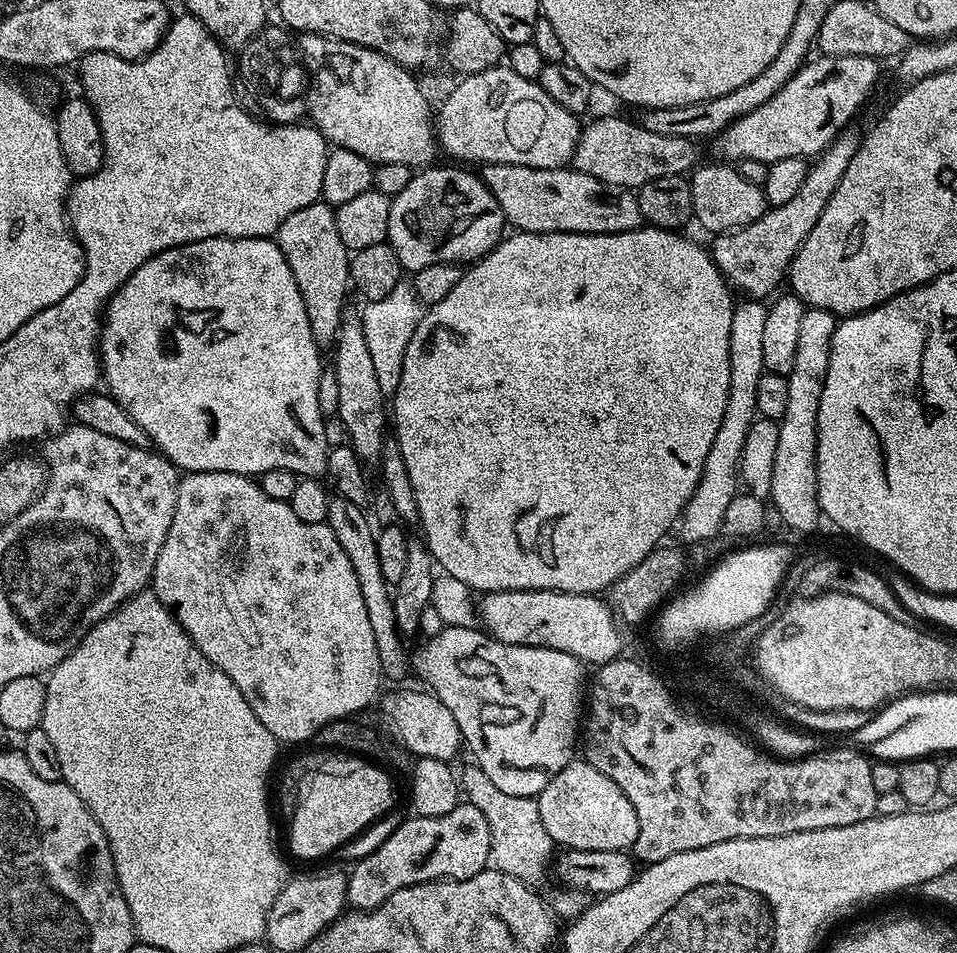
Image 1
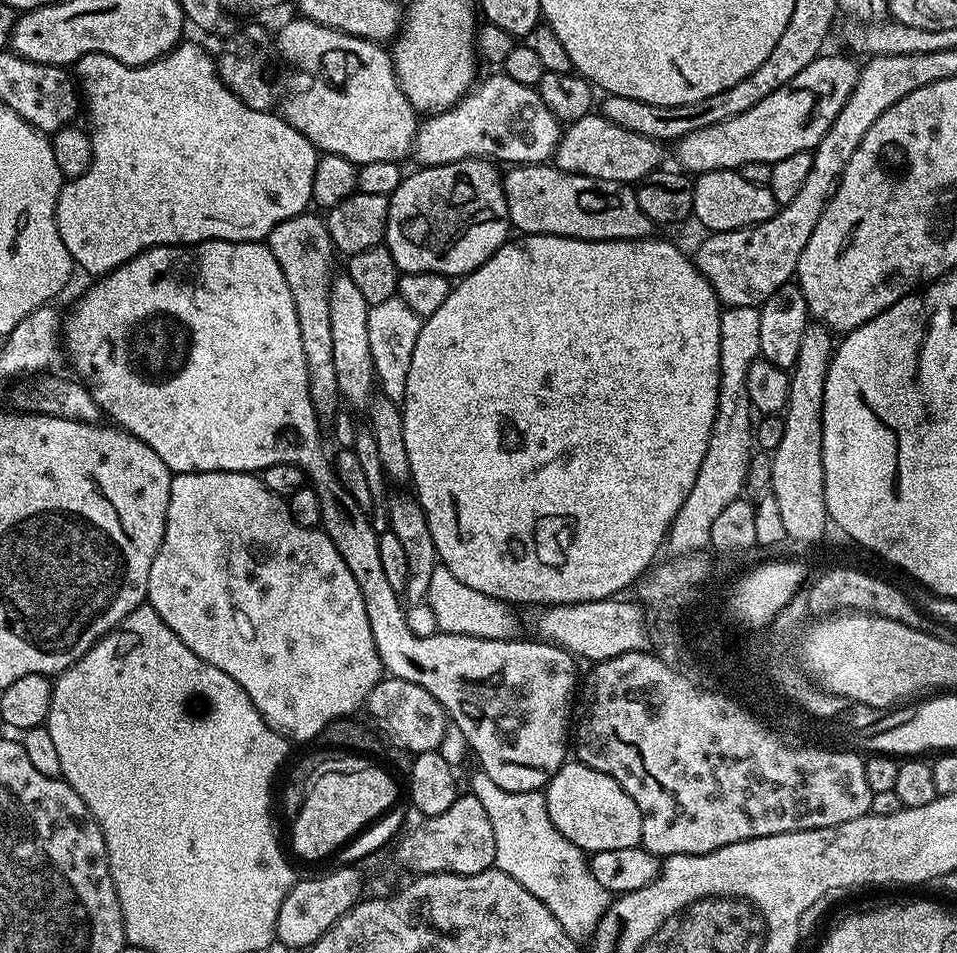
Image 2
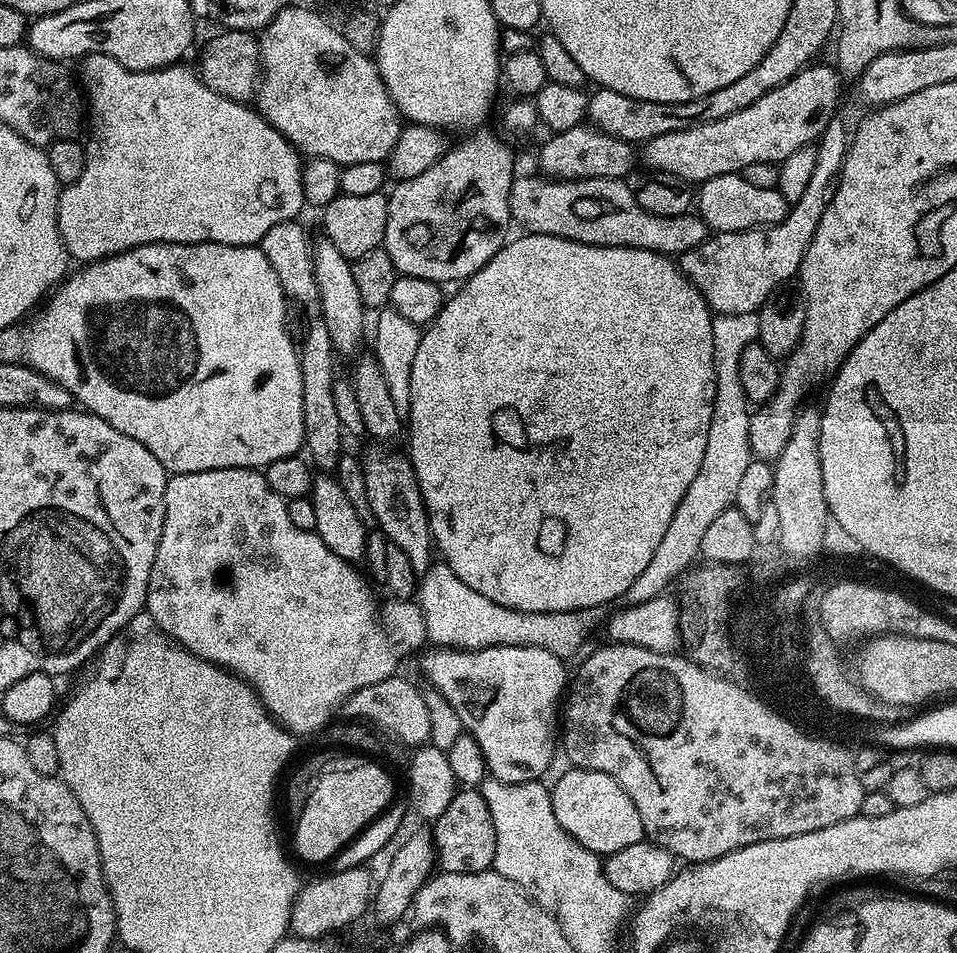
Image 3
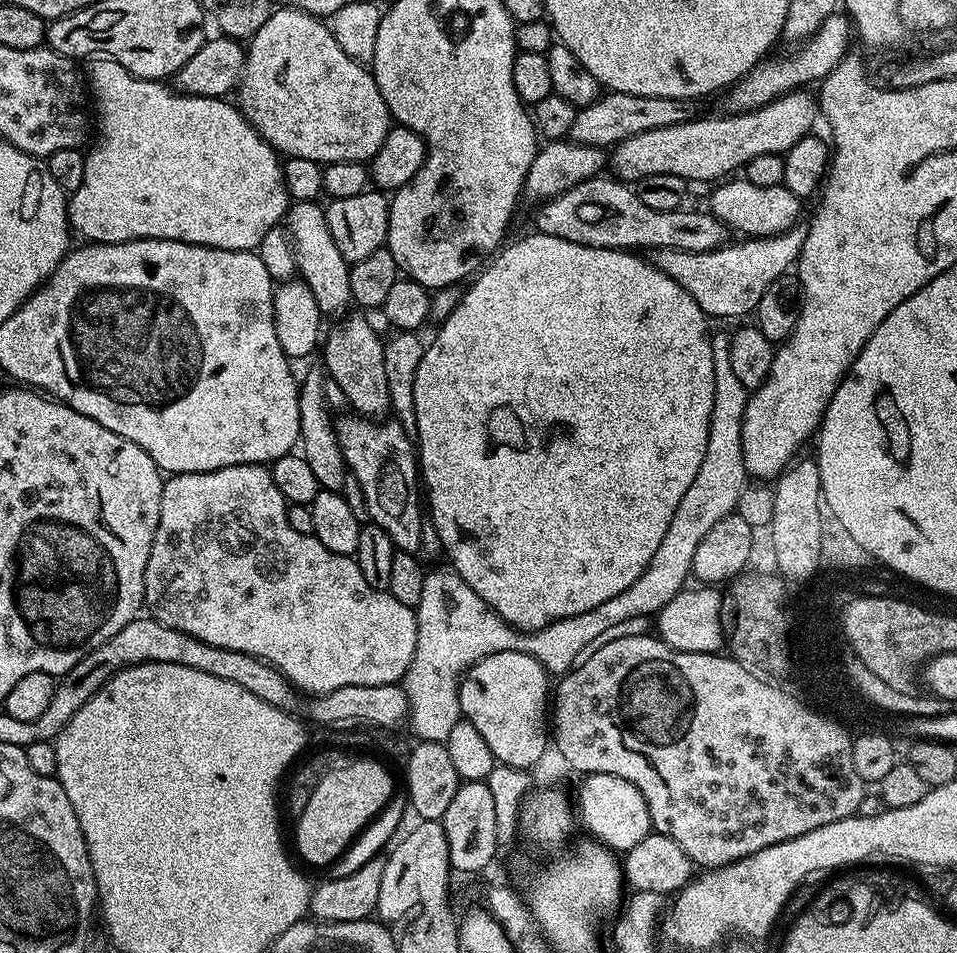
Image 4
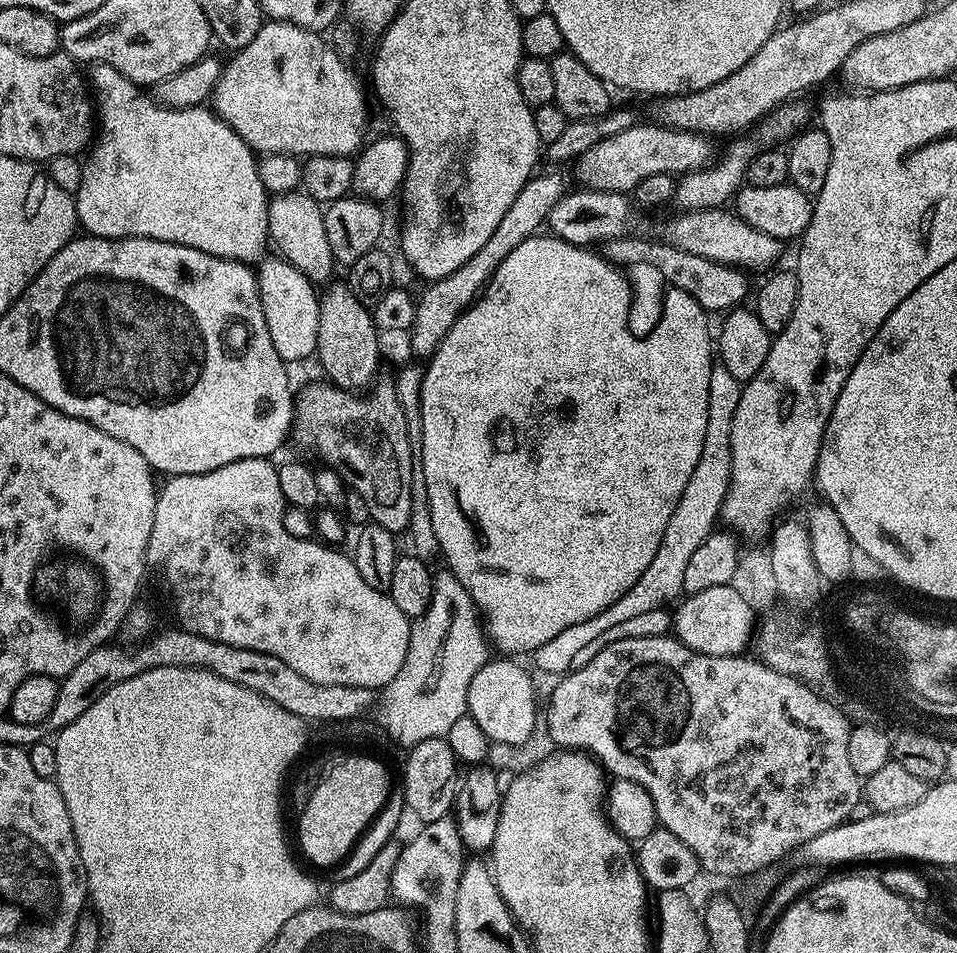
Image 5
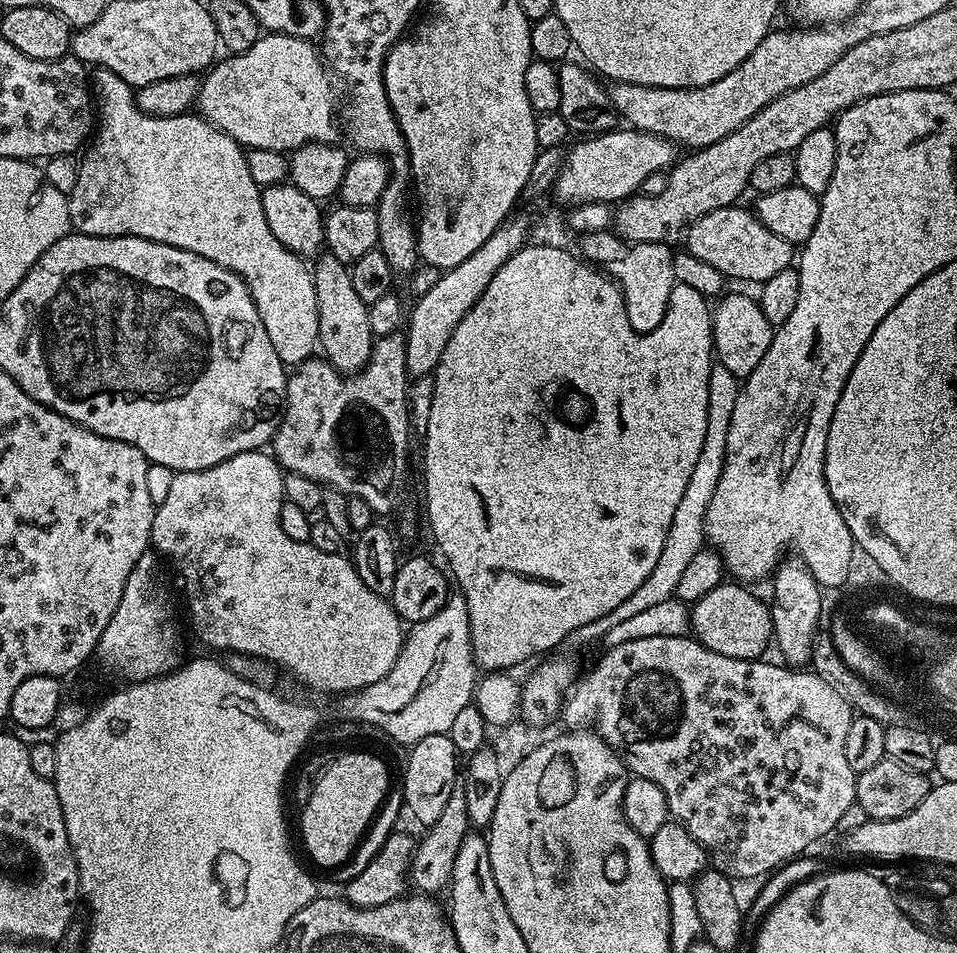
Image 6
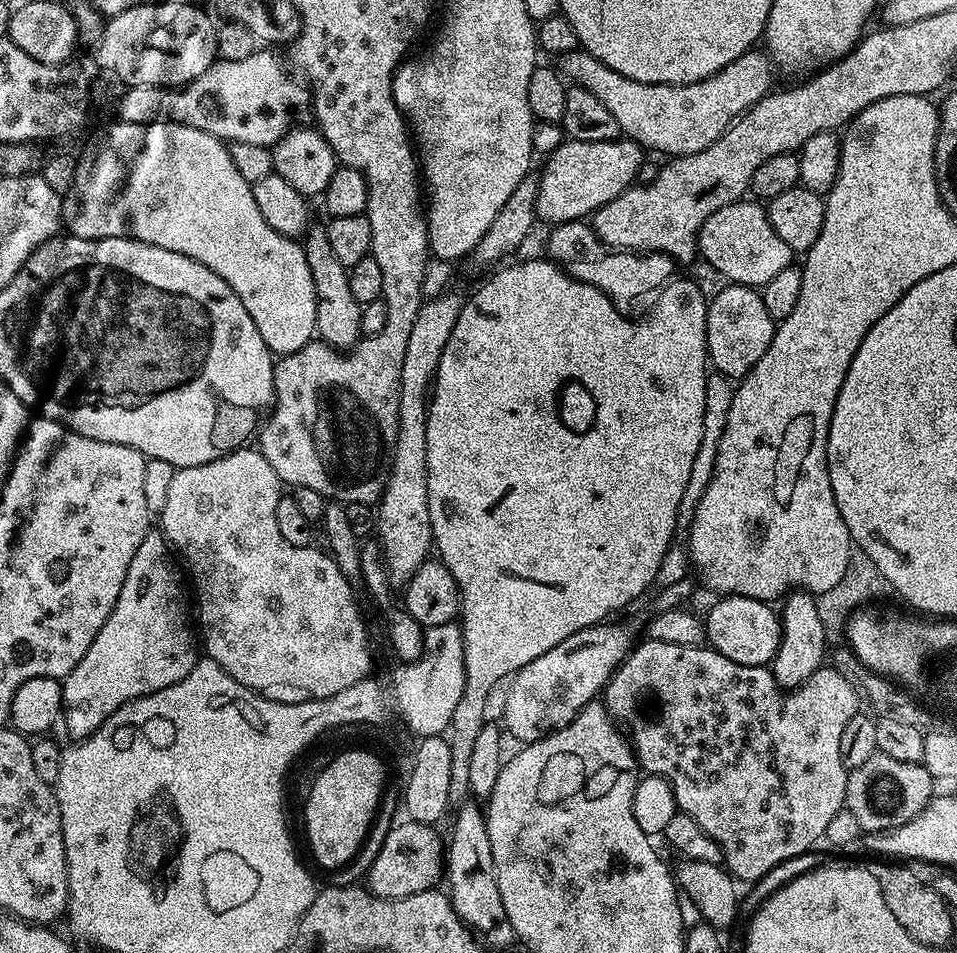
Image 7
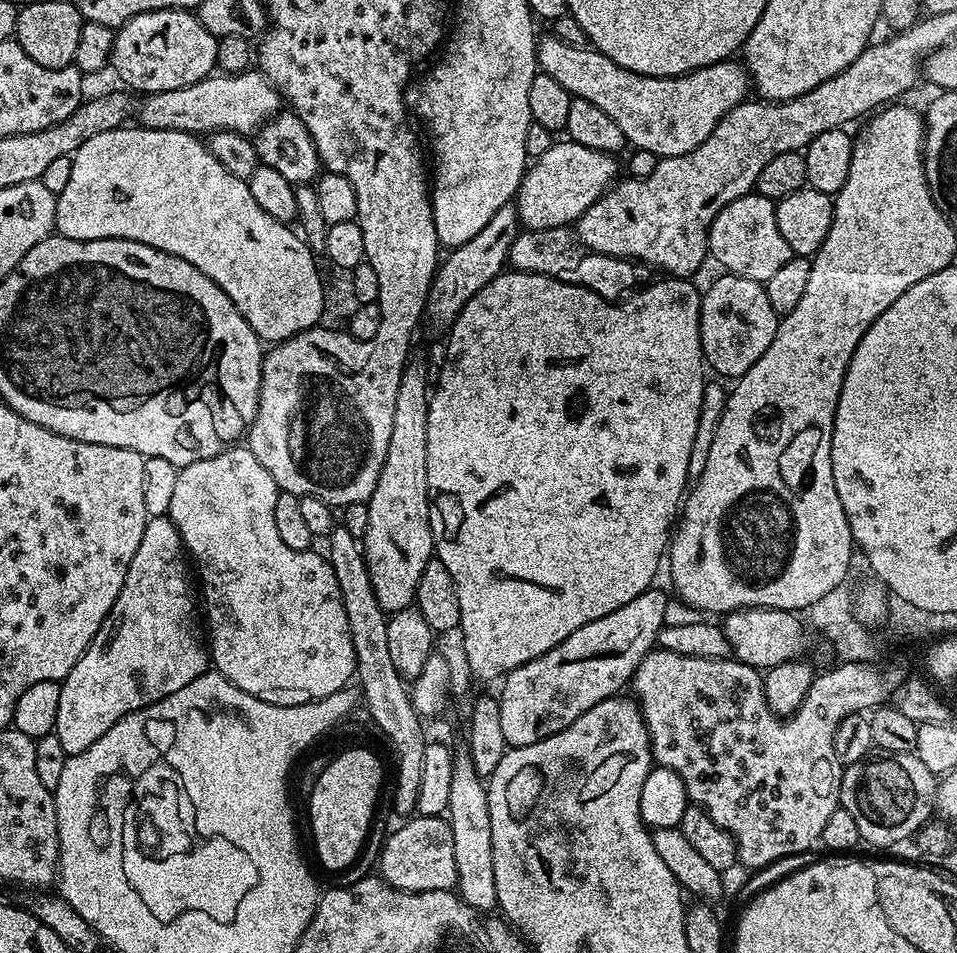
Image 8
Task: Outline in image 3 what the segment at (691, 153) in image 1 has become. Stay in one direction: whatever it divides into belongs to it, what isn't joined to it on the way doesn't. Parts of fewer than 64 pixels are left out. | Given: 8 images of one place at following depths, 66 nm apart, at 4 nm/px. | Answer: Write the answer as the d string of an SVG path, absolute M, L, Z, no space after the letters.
M581 126L574 130L553 132L547 138L549 140L540 148L539 171L553 180L619 180L627 177L632 163L638 160L633 145L606 134L601 128Z

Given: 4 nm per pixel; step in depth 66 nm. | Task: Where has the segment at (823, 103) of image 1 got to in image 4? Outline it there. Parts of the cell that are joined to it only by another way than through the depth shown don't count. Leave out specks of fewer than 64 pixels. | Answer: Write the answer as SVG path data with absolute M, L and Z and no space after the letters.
M797 90L786 92L777 100L771 100L768 104L763 104L760 108L755 108L749 112L738 112L735 114L723 114L724 116L708 116L687 120L674 126L662 126L662 130L646 130L646 134L634 134L634 138L626 138L622 143L615 145L610 152L610 168L617 177L624 182L637 182L642 178L647 178L652 174L672 174L677 175L687 182L693 180L712 180L720 182L731 177L735 170L743 169L750 158L758 158L758 154L785 153L794 146L804 136L813 131L812 128L818 121L818 100L812 96L808 90Z

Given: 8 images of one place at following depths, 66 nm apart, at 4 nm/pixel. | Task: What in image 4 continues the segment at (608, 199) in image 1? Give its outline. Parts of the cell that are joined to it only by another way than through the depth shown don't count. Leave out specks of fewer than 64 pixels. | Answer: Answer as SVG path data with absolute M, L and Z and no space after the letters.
M593 178L558 194L553 200L545 200L536 212L535 231L545 232L554 238L566 238L566 242L578 242L595 248L618 248L621 250L647 250L649 248L673 248L674 250L714 250L725 243L726 229L711 211L684 212L685 210L654 210L627 183L619 179Z

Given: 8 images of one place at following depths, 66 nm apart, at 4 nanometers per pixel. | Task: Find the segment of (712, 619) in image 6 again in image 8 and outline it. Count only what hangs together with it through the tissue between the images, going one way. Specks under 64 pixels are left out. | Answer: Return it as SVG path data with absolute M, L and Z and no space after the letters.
M744 608L740 612L727 613L723 617L722 627L728 639L731 655L735 659L749 664L754 669L767 670L787 660L795 660L801 655L800 647L804 644L804 628L800 625L800 618L795 612L783 612L777 608Z

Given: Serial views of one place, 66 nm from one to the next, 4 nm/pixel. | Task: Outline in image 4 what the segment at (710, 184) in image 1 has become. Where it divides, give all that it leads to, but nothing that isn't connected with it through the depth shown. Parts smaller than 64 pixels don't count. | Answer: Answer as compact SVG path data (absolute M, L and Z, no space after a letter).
M728 178L717 183L712 192L712 205L710 211L717 216L725 226L732 228L736 234L745 237L754 236L777 236L786 230L790 230L801 219L801 197L790 194L783 184L778 186L754 186L754 182L743 178Z

